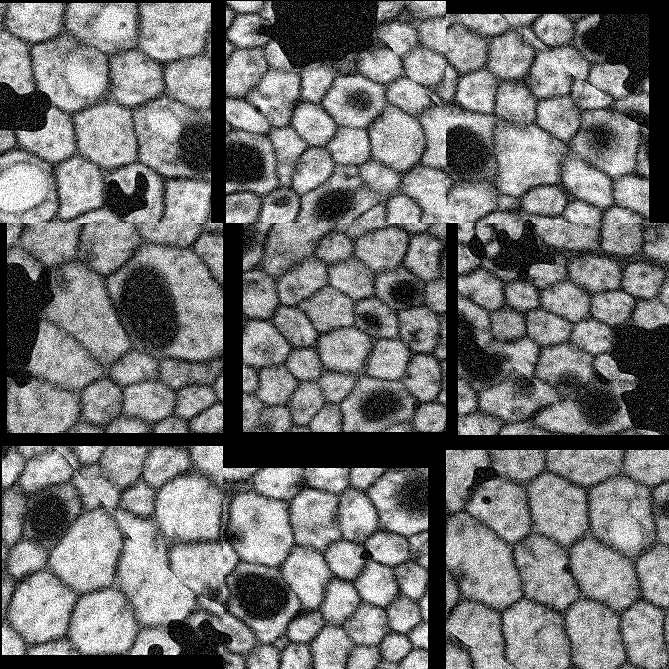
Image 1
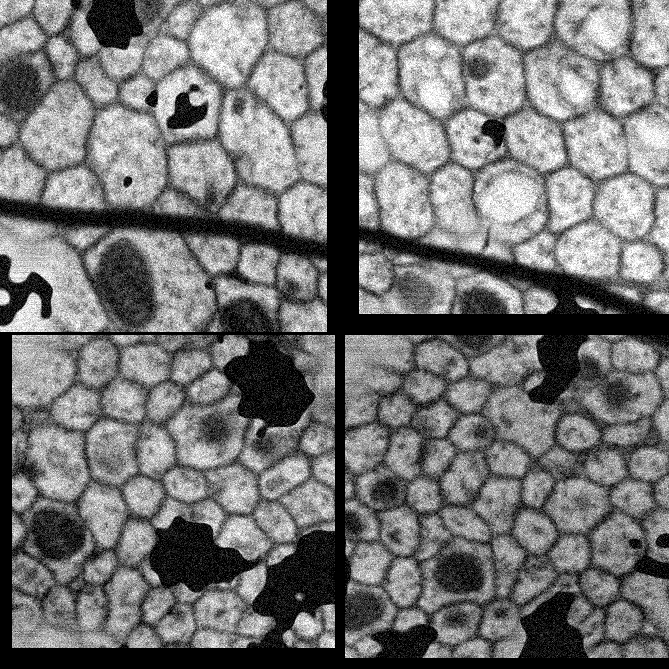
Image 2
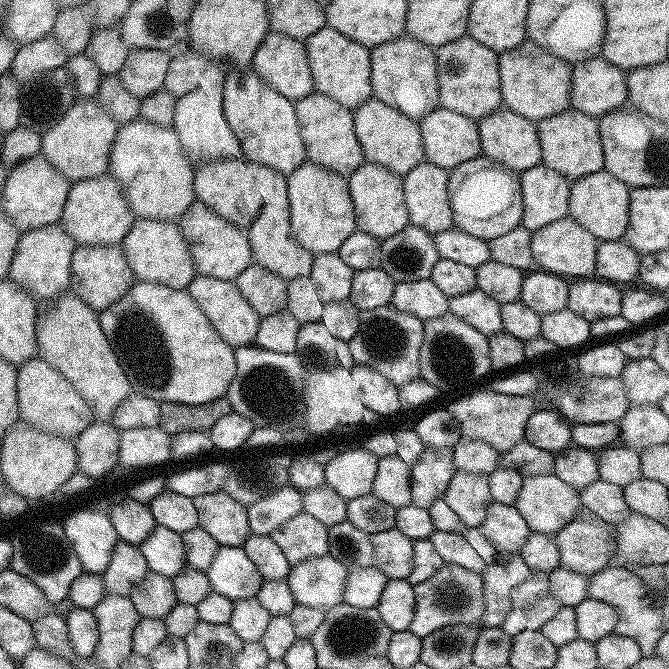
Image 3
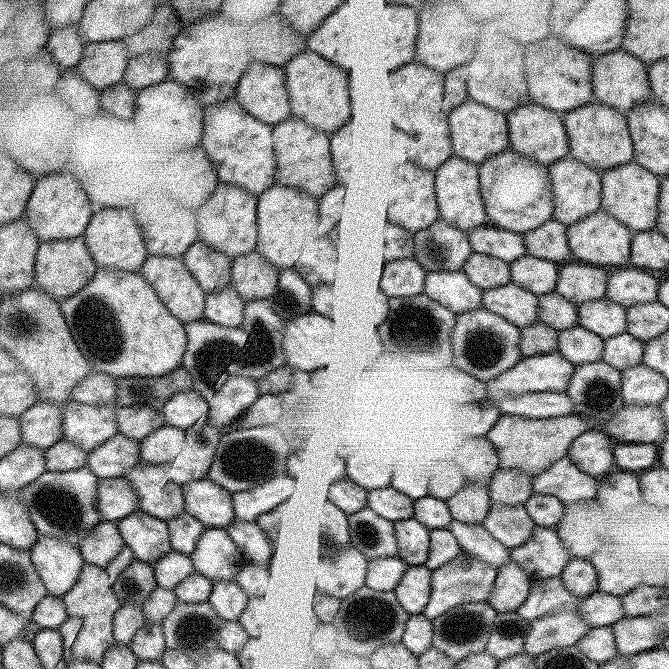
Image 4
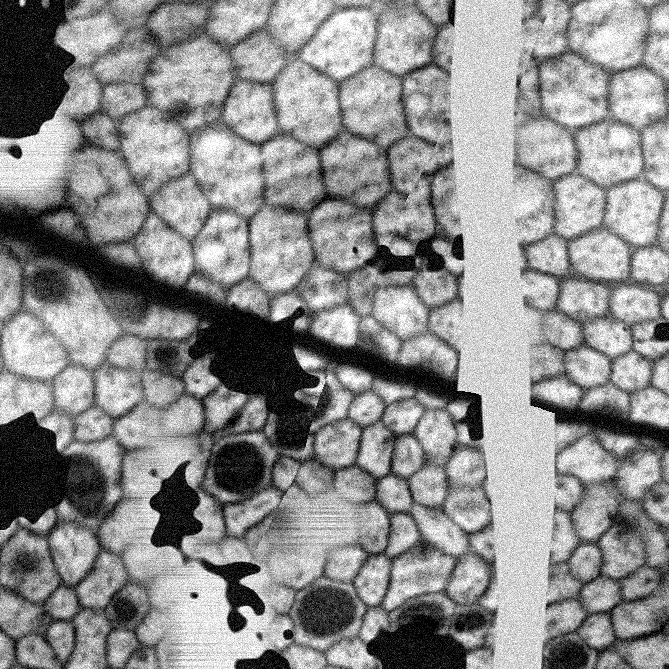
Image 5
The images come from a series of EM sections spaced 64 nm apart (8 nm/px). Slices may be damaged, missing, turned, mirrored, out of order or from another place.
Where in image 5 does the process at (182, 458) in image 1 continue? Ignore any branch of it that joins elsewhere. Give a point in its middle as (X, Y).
(118, 101)

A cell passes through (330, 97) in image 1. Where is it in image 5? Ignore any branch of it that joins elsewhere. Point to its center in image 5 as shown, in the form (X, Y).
(596, 515)

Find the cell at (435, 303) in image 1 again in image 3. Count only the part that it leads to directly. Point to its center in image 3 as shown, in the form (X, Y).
(417, 525)

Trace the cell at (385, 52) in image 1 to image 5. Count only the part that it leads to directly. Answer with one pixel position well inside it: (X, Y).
(635, 478)

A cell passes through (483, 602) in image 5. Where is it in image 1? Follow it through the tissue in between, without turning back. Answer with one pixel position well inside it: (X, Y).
(314, 167)

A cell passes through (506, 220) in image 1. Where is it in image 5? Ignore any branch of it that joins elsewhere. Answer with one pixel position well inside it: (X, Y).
(251, 418)

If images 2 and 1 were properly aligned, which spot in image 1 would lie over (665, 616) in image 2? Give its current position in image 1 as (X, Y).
(444, 212)

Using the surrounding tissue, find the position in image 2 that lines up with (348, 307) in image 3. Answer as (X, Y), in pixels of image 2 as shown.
(381, 262)

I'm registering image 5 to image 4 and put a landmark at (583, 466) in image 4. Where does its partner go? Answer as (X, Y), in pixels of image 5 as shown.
(606, 443)

